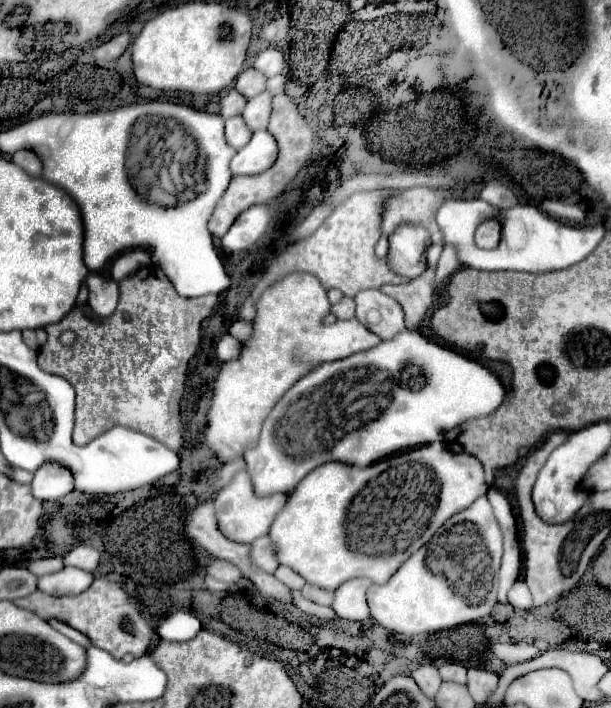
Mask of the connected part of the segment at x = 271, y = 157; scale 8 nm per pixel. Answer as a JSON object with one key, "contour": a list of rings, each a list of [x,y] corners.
{"contour":[[[266,130],[254,132],[248,146],[238,150],[230,162],[232,174],[262,174],[278,158],[278,144]]]}

